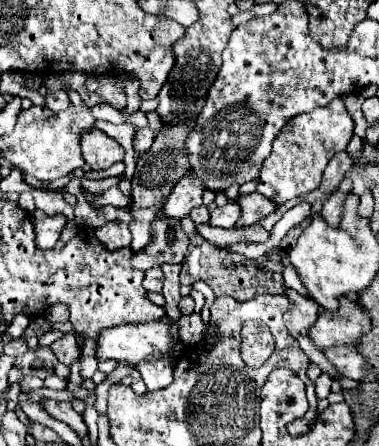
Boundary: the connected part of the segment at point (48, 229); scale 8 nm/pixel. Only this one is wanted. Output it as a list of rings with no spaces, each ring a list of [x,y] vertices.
[[[34,211],[32,225],[34,225],[34,233],[36,233],[36,239],[34,239],[36,247],[52,249],[56,245],[56,241],[60,239],[60,231],[66,225],[66,217],[64,215],[48,217],[42,211]]]

